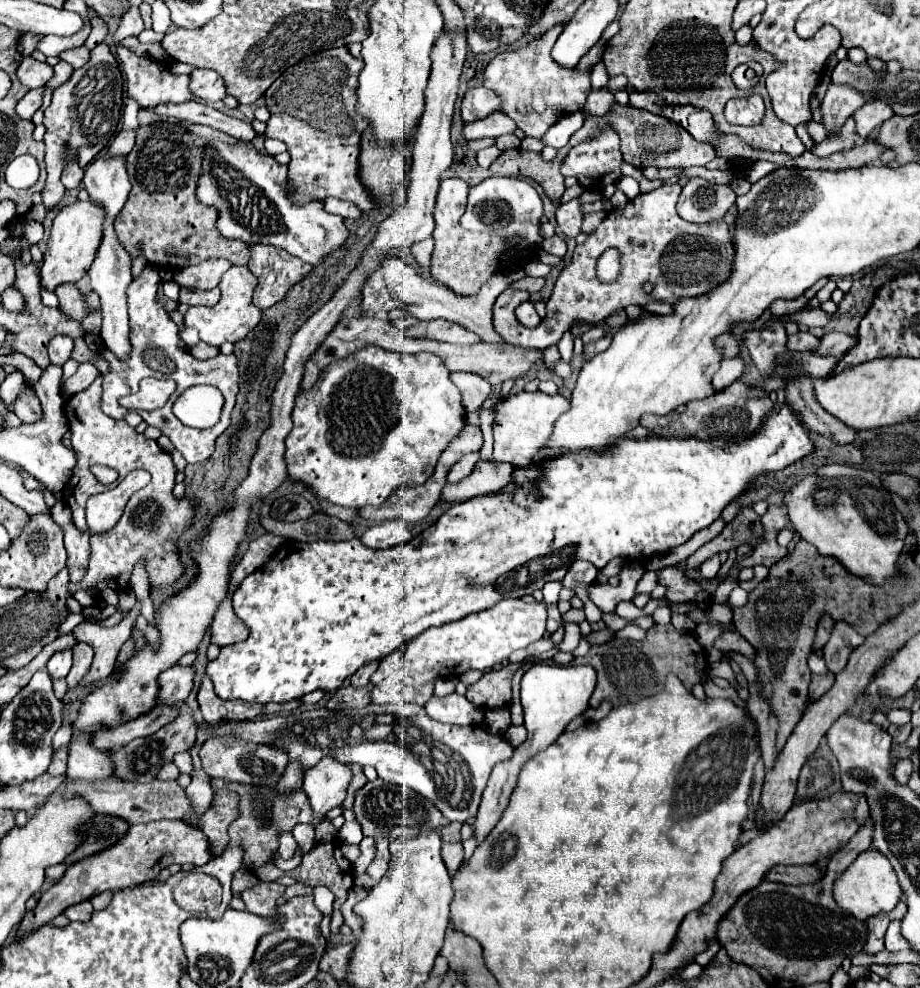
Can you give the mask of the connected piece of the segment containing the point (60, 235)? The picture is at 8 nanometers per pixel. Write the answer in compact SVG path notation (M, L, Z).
M91 199L87 201L75 201L67 207L63 207L53 225L47 239L47 251L45 251L45 263L41 267L41 283L53 291L61 283L77 283L93 265L93 257L97 255L97 249L101 247L103 237L103 223L105 223L105 209L93 205Z

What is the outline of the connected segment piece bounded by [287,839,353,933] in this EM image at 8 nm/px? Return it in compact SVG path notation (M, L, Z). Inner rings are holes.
M331 839L325 843L317 843L315 849L305 853L303 863L287 875L305 885L329 887L335 893L335 915L331 919L331 931L339 933L341 925L345 923L341 905L347 901L347 893L353 887L351 863L341 853L341 841Z

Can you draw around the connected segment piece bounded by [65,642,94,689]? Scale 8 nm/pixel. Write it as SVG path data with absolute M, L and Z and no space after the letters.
M80 642L72 649L73 665L69 675L65 678L69 689L75 688L84 675L89 671L93 658L93 648L87 643Z

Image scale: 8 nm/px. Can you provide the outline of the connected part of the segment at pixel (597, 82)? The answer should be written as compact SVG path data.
M597 63L591 71L591 87L597 89L597 87L605 87L607 85L607 73L605 73L605 65L603 63Z

